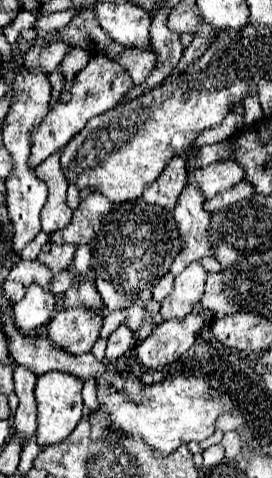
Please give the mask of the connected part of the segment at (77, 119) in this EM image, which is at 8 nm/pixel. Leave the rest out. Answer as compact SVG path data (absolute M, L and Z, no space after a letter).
M92 56L88 66L78 72L74 86L72 86L72 100L70 102L56 102L54 108L44 116L44 120L36 126L36 132L32 132L32 164L38 166L42 160L46 160L50 154L58 152L68 140L84 128L84 124L98 116L104 114L108 108L114 108L126 92L132 88L132 78L128 76L126 70L122 70L116 62L108 60L106 56Z

